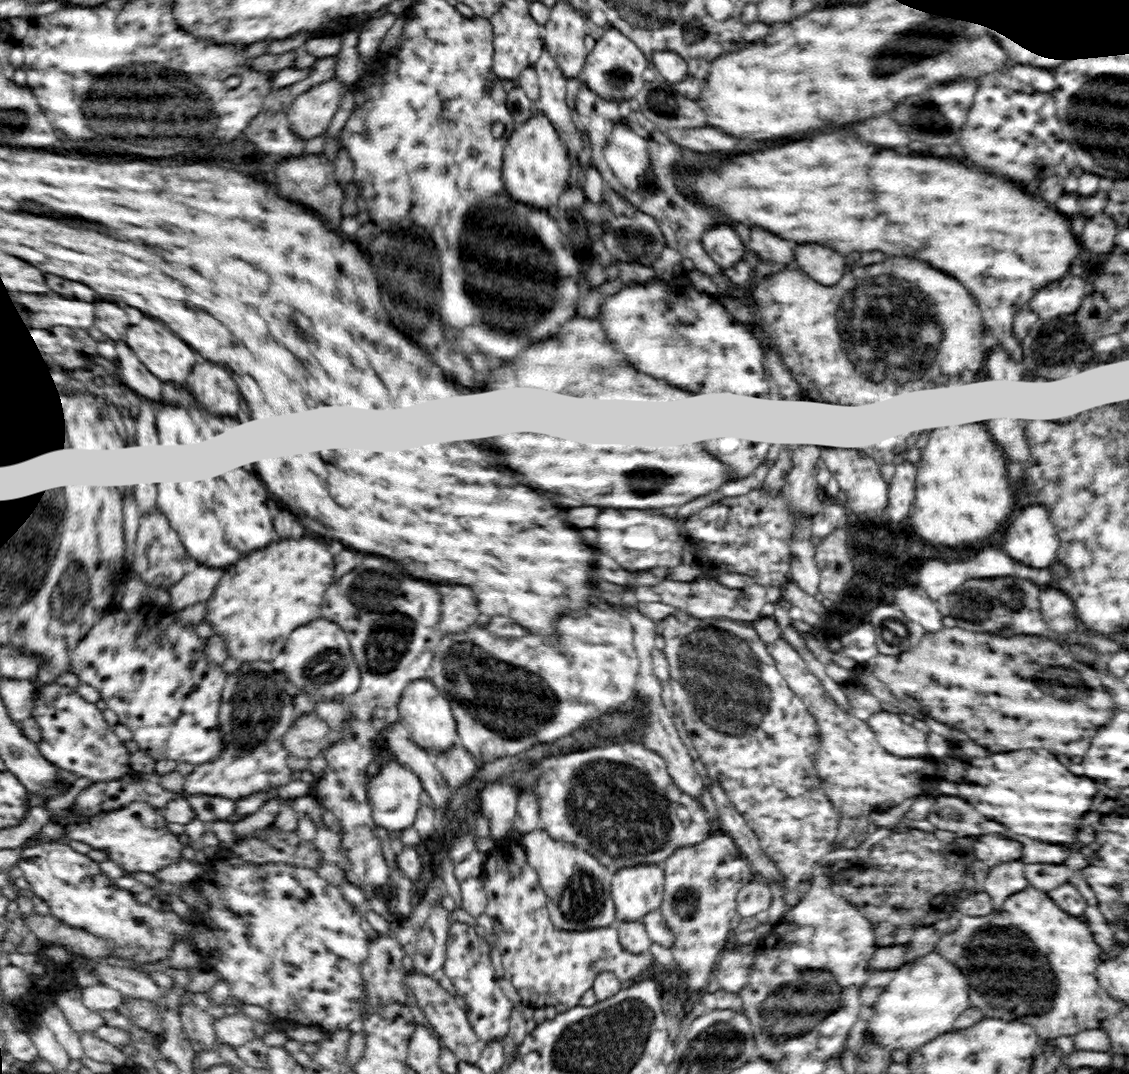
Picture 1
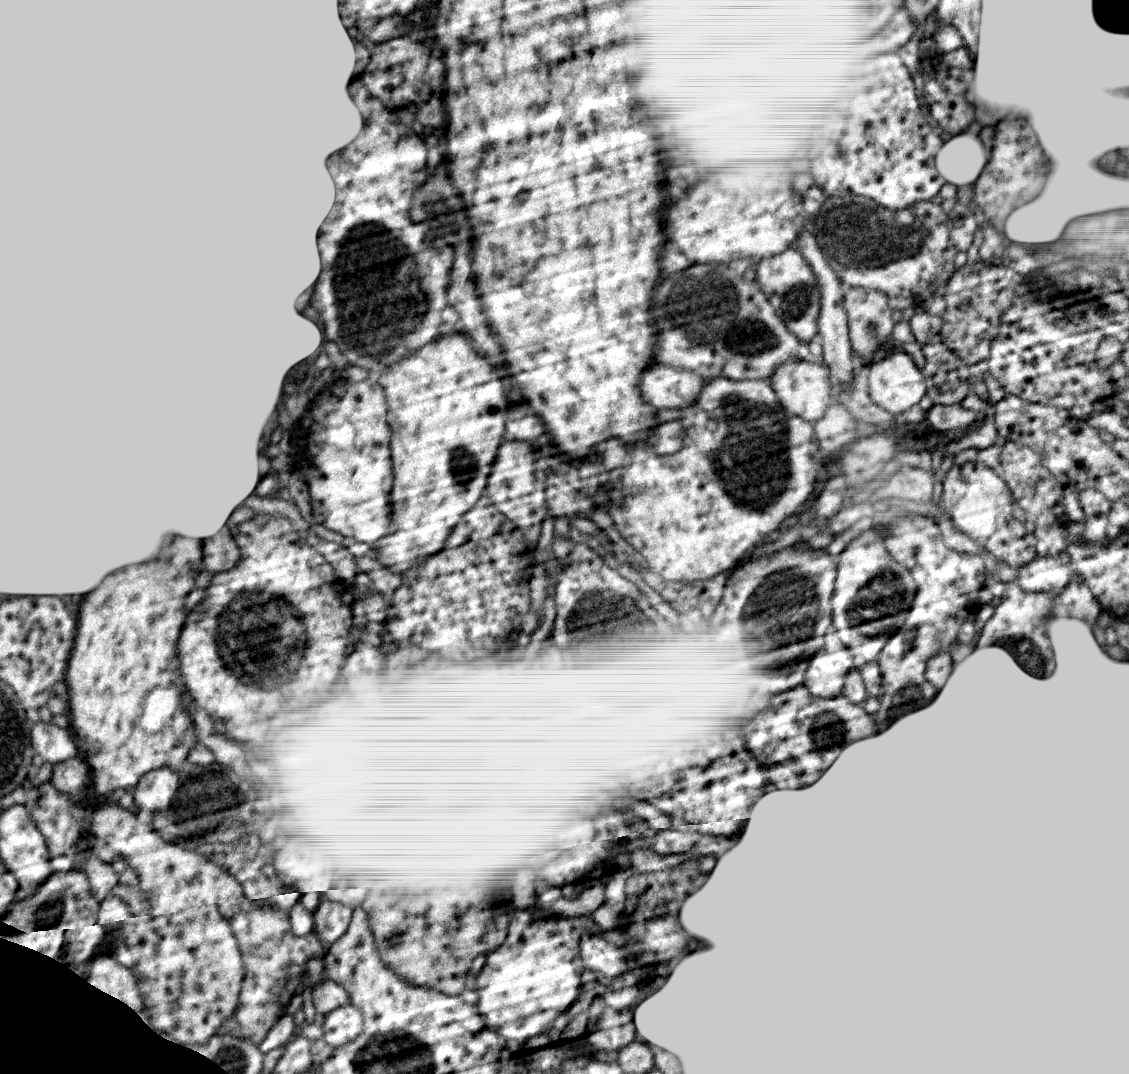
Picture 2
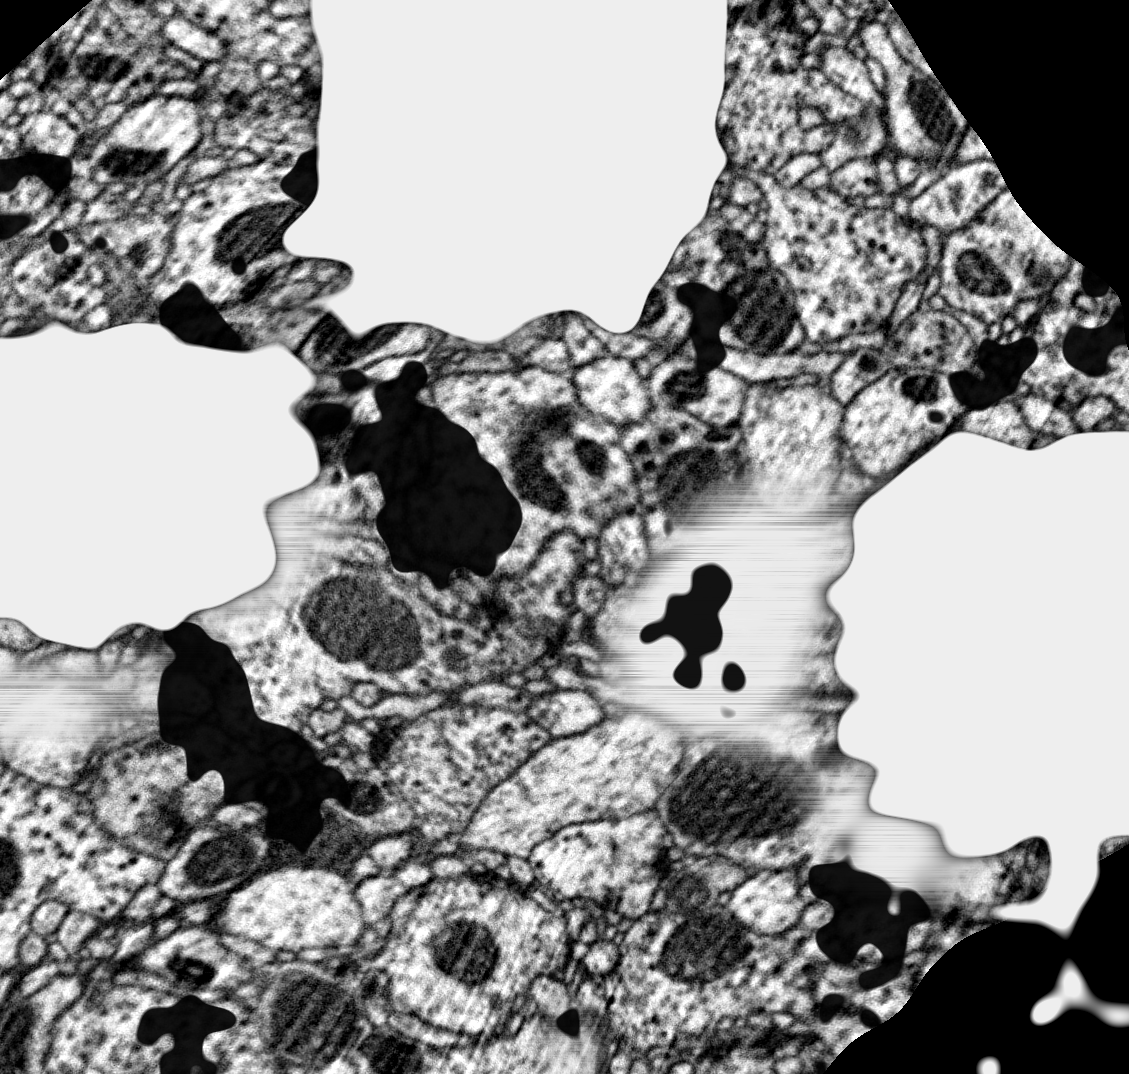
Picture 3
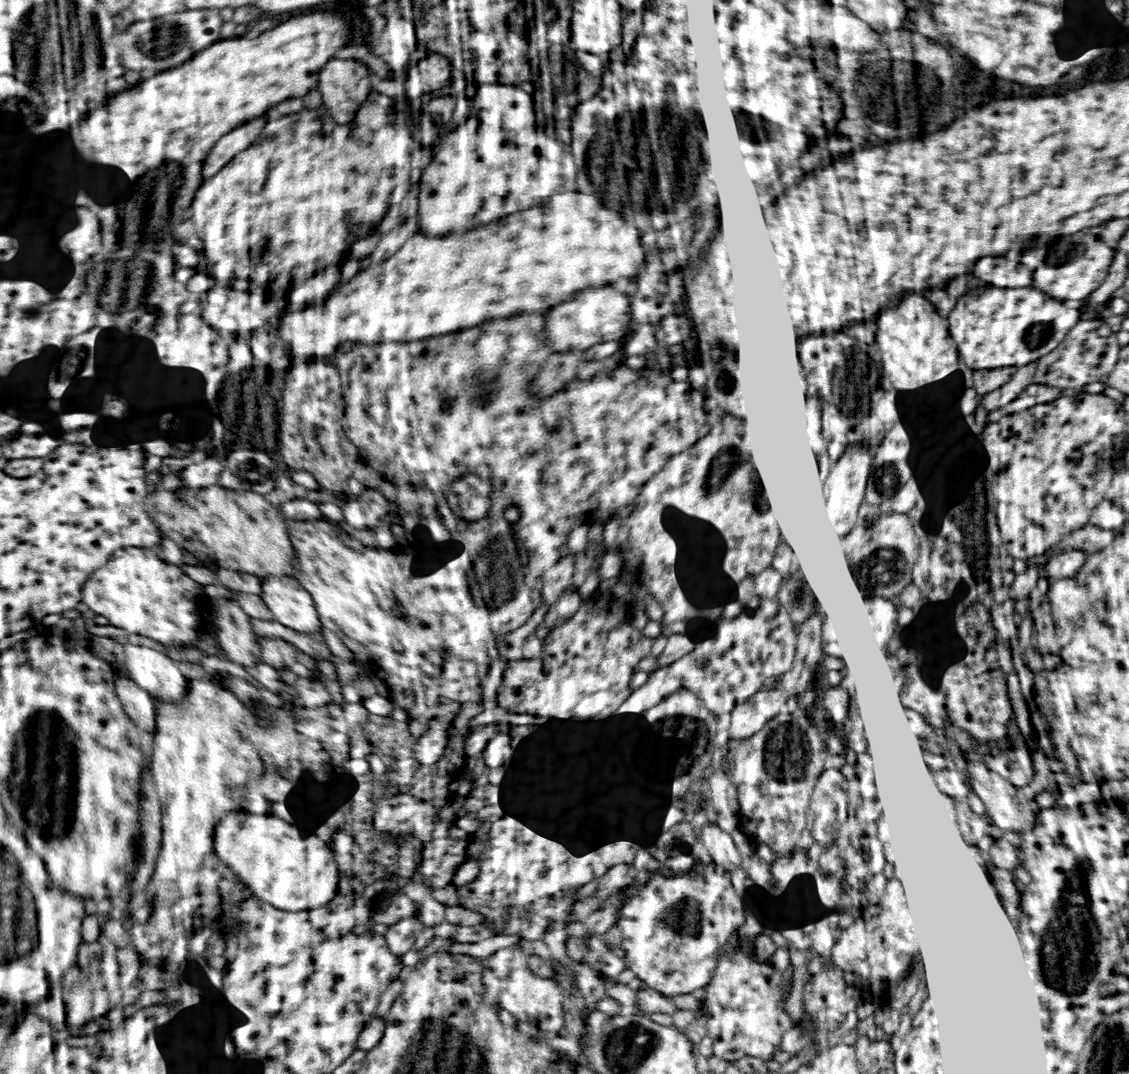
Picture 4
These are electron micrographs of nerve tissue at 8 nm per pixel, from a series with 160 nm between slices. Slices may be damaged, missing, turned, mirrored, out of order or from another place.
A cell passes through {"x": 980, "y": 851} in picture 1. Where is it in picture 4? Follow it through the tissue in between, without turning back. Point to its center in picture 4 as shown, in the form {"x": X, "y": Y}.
{"x": 236, "y": 640}

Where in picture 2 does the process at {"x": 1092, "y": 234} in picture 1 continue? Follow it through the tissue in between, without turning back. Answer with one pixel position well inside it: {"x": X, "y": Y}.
{"x": 69, "y": 777}

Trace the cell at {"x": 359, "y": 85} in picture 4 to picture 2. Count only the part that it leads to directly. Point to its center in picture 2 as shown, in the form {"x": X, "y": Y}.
{"x": 219, "y": 553}

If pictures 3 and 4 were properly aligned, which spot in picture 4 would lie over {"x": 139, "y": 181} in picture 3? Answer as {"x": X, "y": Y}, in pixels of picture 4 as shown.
{"x": 626, "y": 1033}

